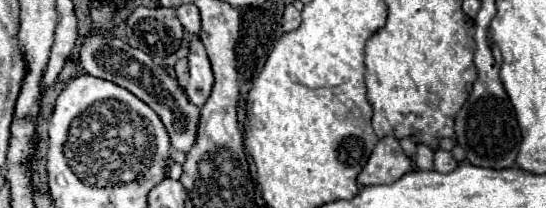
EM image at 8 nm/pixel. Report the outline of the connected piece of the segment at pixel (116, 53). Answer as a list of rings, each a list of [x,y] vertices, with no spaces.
[[[92,33],[82,41],[80,47],[80,65],[86,69],[88,75],[112,81],[120,87],[126,87],[130,93],[138,95],[146,105],[154,107],[158,115],[162,115],[162,123],[170,135],[170,143],[178,151],[188,151],[196,139],[196,125],[198,125],[198,115],[200,109],[192,105],[186,97],[186,93],[178,87],[176,79],[168,75],[164,67],[154,63],[146,53],[132,49],[126,41],[104,35],[104,33]]]

